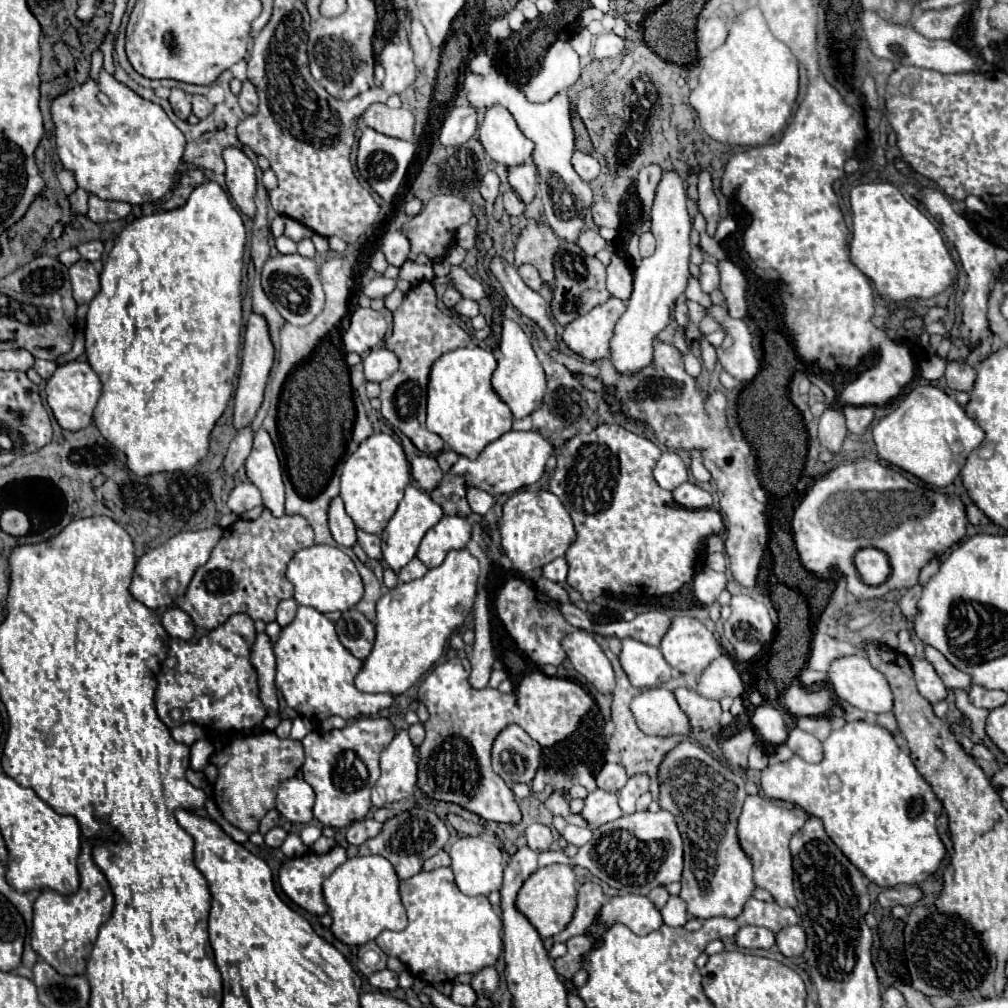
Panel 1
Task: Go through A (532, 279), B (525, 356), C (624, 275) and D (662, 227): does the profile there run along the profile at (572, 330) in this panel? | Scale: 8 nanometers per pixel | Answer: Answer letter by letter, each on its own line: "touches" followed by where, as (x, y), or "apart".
A: apart
B: apart
C: touches (618, 298)
D: touches (614, 329)

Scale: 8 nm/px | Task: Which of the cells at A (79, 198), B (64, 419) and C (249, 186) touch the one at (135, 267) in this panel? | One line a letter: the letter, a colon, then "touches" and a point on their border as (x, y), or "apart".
A: apart
B: touches (100, 383)
C: touches (226, 192)

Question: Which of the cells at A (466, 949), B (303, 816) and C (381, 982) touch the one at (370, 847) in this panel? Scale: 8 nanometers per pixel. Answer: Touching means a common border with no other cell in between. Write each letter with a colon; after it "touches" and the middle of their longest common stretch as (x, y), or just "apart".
A: touches (411, 876)
B: apart
C: apart

